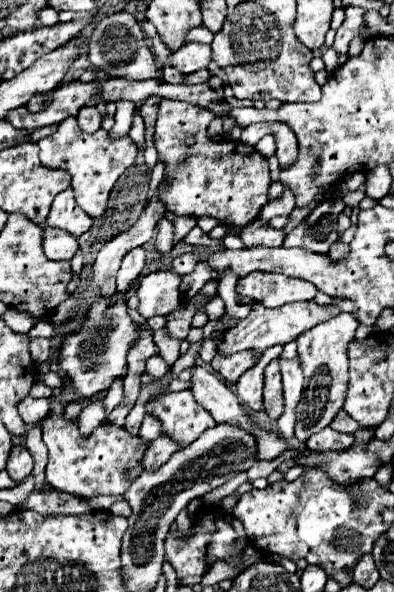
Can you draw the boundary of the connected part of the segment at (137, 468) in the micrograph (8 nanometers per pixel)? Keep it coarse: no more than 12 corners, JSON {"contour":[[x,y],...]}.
{"contour":[[49,398],[47,482],[81,498],[123,494],[147,444],[101,424],[83,438]]}

